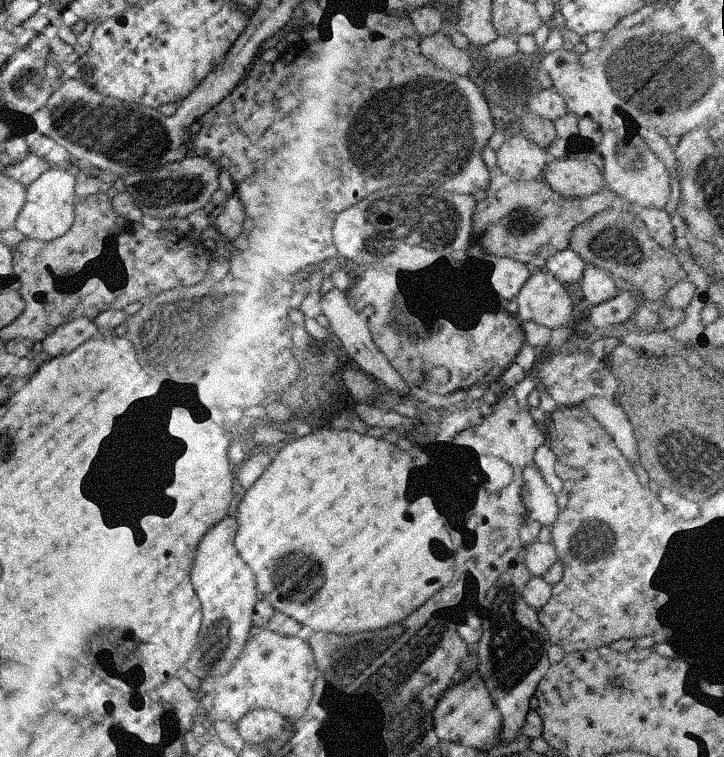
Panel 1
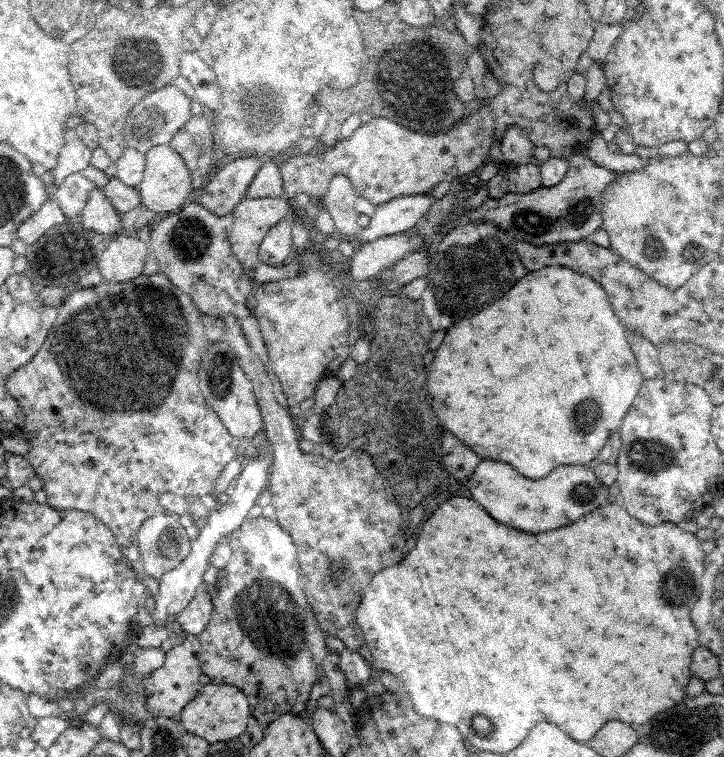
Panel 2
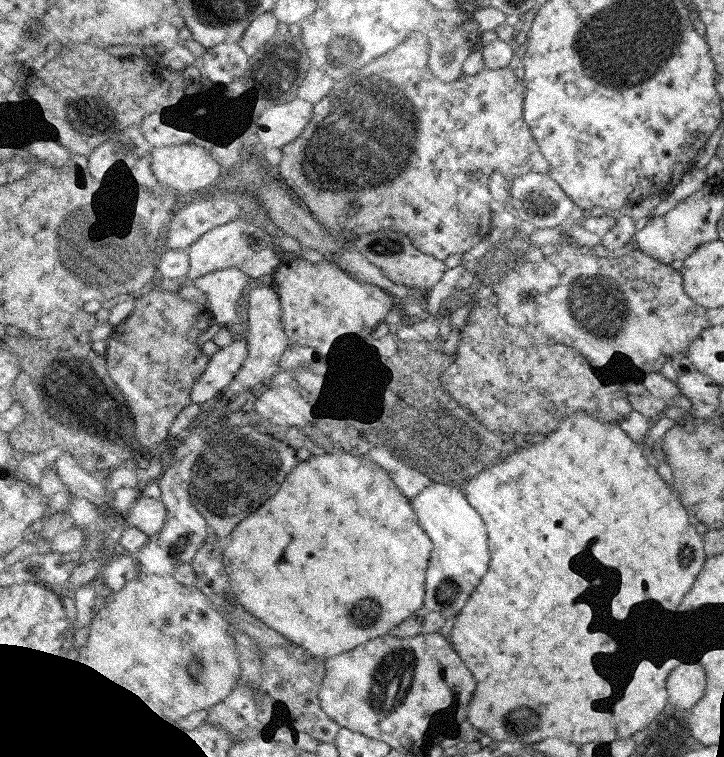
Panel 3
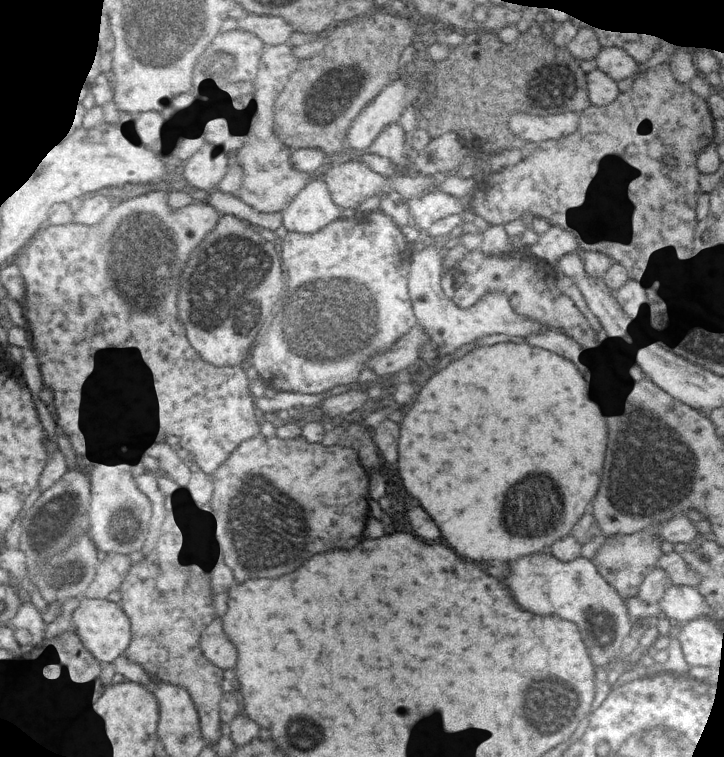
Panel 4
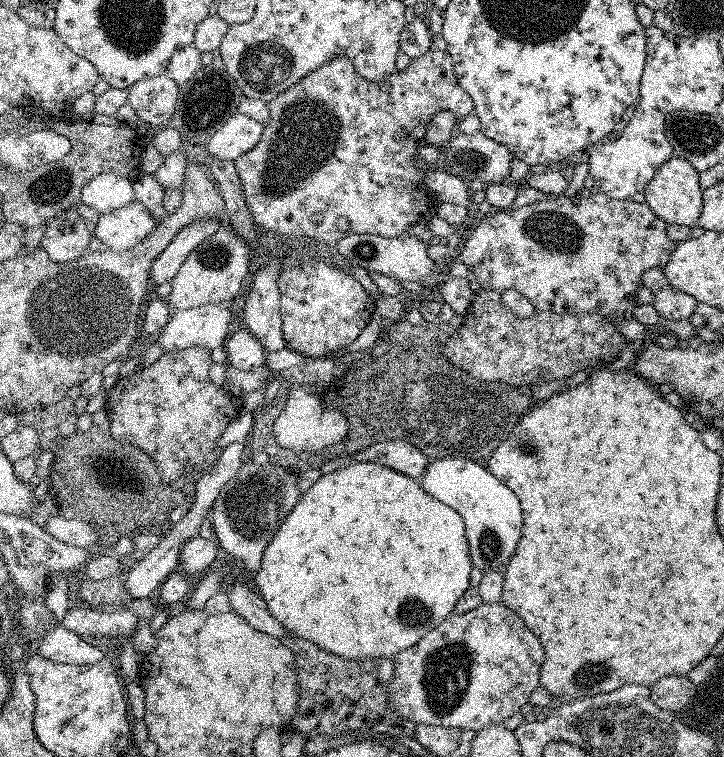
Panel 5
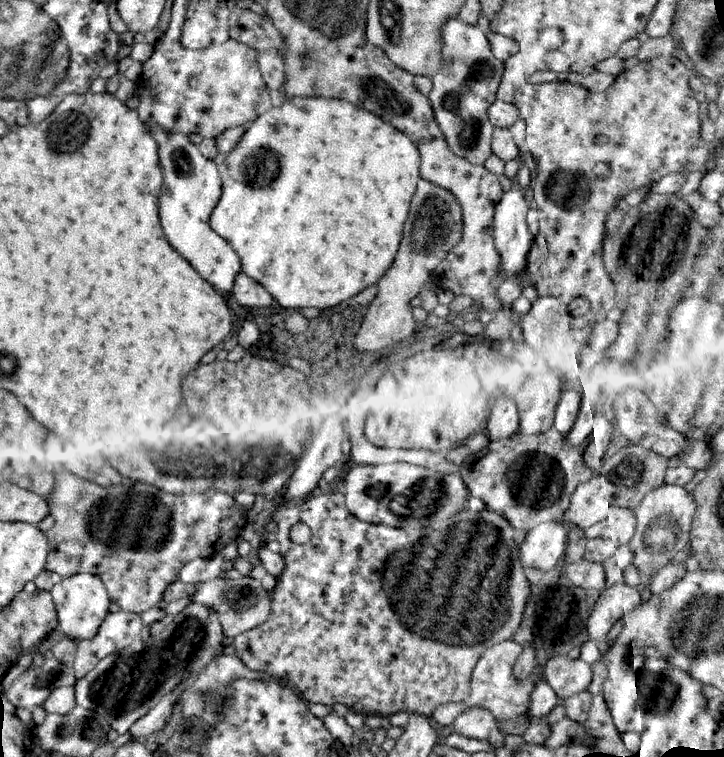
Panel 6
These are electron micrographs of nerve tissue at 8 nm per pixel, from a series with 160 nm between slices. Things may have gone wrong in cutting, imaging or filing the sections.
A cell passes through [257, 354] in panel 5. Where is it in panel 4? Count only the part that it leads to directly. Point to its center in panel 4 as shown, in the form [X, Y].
[557, 242]

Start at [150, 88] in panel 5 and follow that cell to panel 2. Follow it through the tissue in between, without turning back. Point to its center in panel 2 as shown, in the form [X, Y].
[72, 196]

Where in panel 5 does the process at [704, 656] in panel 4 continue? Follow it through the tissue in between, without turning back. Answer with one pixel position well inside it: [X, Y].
[495, 750]

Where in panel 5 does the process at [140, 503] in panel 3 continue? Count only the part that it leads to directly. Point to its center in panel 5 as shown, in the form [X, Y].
[199, 553]

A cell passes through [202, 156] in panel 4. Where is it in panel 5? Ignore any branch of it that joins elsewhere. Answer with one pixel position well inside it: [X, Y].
[240, 134]

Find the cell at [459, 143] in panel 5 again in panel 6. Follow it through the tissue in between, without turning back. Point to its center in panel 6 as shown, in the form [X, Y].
[242, 603]

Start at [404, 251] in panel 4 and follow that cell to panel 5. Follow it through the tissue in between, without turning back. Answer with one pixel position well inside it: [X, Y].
[324, 310]

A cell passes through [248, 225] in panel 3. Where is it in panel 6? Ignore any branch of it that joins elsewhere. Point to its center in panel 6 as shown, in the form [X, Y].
[536, 405]

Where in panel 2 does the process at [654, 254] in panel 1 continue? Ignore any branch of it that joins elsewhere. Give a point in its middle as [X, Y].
[194, 142]

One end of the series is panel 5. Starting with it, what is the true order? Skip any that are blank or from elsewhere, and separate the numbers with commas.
5, 3, 2, 6, 1, 4

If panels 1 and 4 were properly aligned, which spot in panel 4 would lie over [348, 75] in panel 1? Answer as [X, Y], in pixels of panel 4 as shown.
[77, 304]

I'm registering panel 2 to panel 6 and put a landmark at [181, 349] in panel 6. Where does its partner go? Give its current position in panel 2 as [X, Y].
[433, 552]

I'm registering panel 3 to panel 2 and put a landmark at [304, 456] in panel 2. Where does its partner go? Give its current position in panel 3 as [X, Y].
[445, 331]

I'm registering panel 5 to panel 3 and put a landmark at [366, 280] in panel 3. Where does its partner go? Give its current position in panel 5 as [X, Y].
[342, 282]

